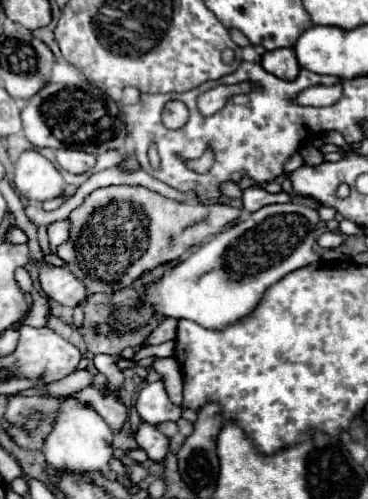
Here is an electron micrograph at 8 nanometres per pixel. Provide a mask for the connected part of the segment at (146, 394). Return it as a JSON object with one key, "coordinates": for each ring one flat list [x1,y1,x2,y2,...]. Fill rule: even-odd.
{"coordinates":[[158,380,158,382,146,384,142,388,138,402,136,402,136,410,138,410,138,416,142,422,146,422,150,426,158,426,158,424,168,422,168,420,176,422,182,416,184,408,174,406,168,400,164,384]]}

